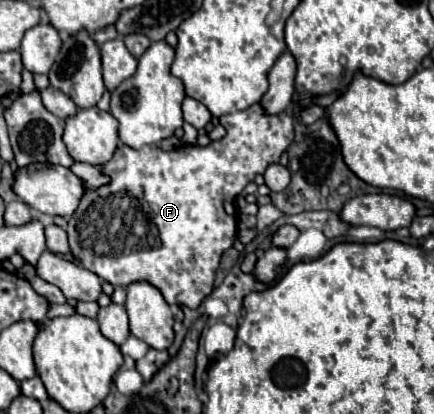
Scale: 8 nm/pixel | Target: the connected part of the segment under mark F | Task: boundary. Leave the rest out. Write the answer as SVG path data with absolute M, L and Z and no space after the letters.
M262 104L226 114L220 118L220 124L226 128L226 136L208 146L180 146L164 152L156 144L142 146L140 150L120 144L112 160L100 166L110 182L100 188L86 188L76 212L68 220L66 232L72 256L112 286L128 286L144 280L156 286L168 304L198 308L214 290L214 274L222 252L238 238L236 196L270 164L278 164L282 152L294 140L294 118L288 112L270 116Z

